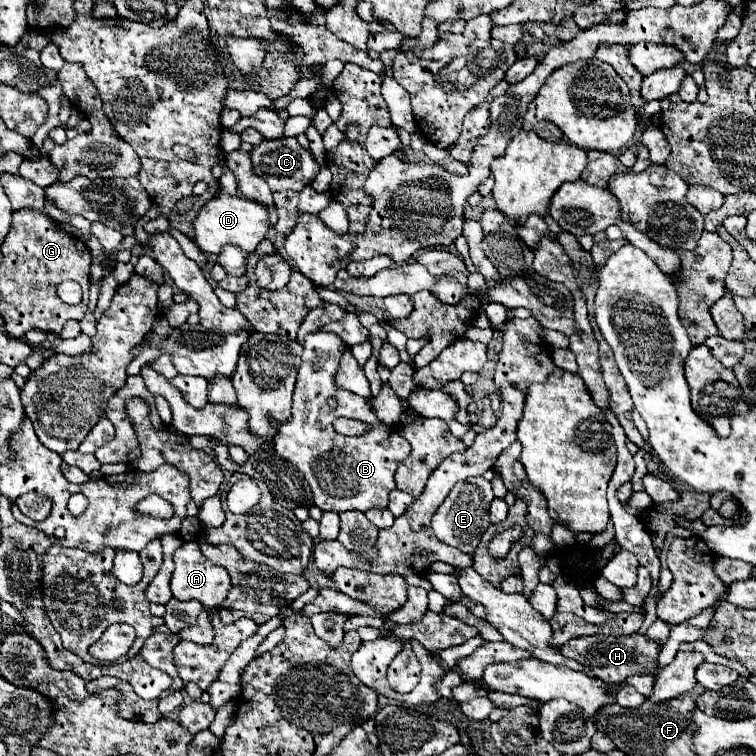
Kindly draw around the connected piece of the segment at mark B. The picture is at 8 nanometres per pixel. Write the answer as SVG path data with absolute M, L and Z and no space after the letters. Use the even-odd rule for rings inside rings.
M313 332L305 336L303 348L303 362L293 392L291 418L281 424L279 434L275 436L275 452L303 472L307 484L311 486L313 504L321 510L341 514L347 510L367 512L369 508L387 508L389 492L395 488L393 474L409 454L407 440L403 440L395 428L391 430L371 416L367 398L355 396L335 386L339 352L345 348L339 336L331 332ZM329 396L337 398L337 408L329 408ZM337 416L355 418L375 428L369 428L361 436L349 438L333 430L331 422Z

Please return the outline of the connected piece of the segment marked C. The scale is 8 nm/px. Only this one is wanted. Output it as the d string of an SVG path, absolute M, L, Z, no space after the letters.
M275 138L275 140L263 140L259 146L251 152L253 170L255 174L263 176L263 180L269 184L273 192L281 190L303 190L319 172L319 164L311 156L309 150L305 150L295 138Z

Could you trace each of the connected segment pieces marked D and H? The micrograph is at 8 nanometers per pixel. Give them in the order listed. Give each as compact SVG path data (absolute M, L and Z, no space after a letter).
M219 192L211 202L207 202L199 216L195 218L195 244L211 256L217 256L223 246L233 244L239 246L245 252L255 252L257 244L267 238L269 234L269 210L267 206L247 200L243 196L227 196L225 192Z
M635 632L631 636L605 636L605 634L581 636L581 638L569 640L559 650L565 658L571 658L571 660L577 660L579 664L583 664L591 676L601 678L607 684L621 684L629 676L635 676L635 674L657 674L659 672L657 656L659 656L661 648L663 648L663 644L651 640L645 634Z

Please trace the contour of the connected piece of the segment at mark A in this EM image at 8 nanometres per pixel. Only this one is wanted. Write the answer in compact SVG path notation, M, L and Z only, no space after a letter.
M183 542L183 546L177 548L173 554L173 562L175 562L175 570L171 576L173 598L177 598L177 600L199 600L207 608L219 608L223 604L227 592L231 590L231 578L223 566L213 564L211 560L207 560L201 554L197 542Z

